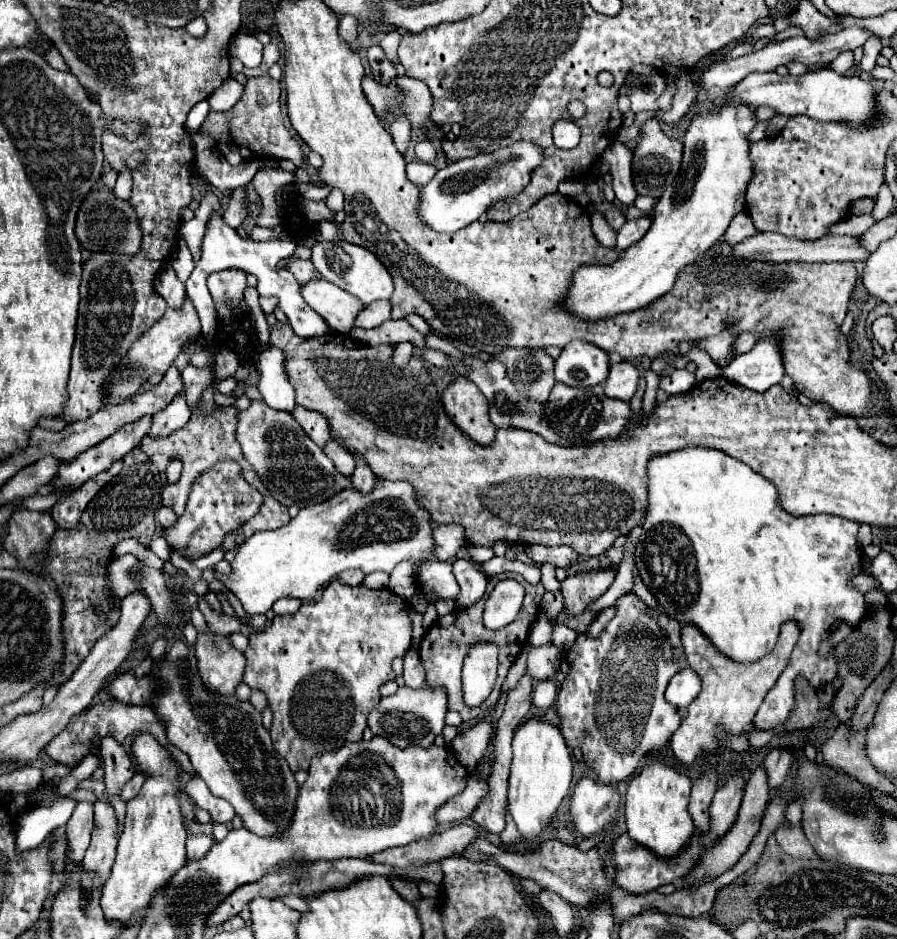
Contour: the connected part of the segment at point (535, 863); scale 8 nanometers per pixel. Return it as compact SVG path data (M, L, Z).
M478 838L472 844L472 850L468 850L468 854L464 854L464 856L472 858L476 862L478 860L492 860L500 868L512 872L514 876L530 878L530 880L538 882L540 888L554 890L558 896L562 896L564 900L568 900L570 904L576 904L576 906L584 906L584 900L588 896L588 888L596 886L598 890L604 890L604 886L608 886L608 882L604 882L602 858L600 858L596 848L588 850L588 852L580 852L576 846L562 844L560 840L546 840L544 844L540 844L540 848L530 850L526 854L512 854L506 848L494 846L492 842Z

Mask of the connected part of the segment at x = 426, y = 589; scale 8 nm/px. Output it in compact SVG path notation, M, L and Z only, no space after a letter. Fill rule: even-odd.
M426 562L426 566L418 568L418 584L430 604L438 599L456 599L460 588L452 574L452 562ZM433 594L435 599L433 600Z

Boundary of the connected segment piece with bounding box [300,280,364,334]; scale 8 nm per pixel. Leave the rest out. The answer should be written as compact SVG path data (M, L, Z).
M310 280L306 284L300 284L300 294L316 314L328 320L334 330L344 334L354 328L354 318L364 308L348 292L326 280Z

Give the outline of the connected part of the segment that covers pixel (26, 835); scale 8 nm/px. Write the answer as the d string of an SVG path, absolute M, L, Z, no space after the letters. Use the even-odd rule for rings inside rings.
M60 798L48 808L26 808L16 826L16 856L40 848L52 830L66 826L74 806L76 800Z

